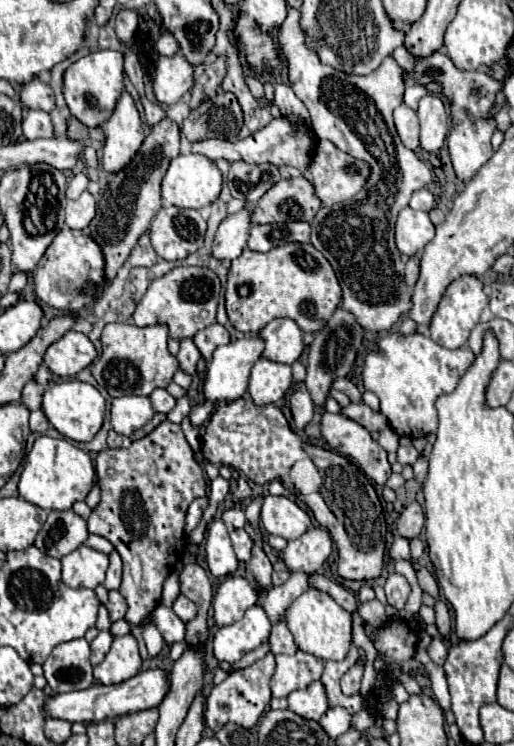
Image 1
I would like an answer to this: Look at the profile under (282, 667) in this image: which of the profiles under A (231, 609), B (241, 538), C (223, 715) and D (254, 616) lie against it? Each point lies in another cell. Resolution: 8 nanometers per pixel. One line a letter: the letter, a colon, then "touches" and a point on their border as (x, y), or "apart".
A: apart
B: apart
C: touches (271, 677)
D: apart

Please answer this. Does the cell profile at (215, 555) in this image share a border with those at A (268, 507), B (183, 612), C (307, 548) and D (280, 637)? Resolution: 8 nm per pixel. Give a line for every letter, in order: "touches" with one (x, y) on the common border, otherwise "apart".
A: apart
B: apart
C: apart
D: apart

